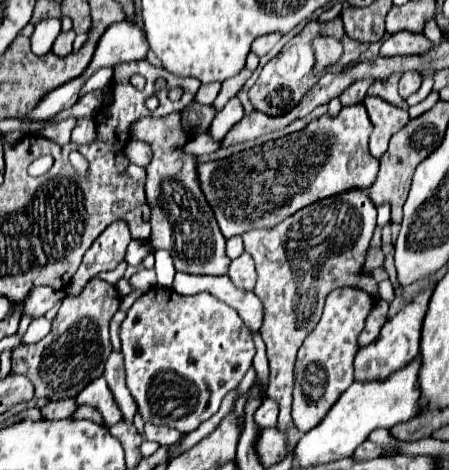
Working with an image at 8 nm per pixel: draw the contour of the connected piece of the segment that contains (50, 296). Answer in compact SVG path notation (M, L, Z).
M49 287L33 289L33 293L29 295L29 301L25 303L25 313L33 315L33 317L41 317L57 301L63 301L63 297L65 297L65 291L55 291L55 289L49 289Z

